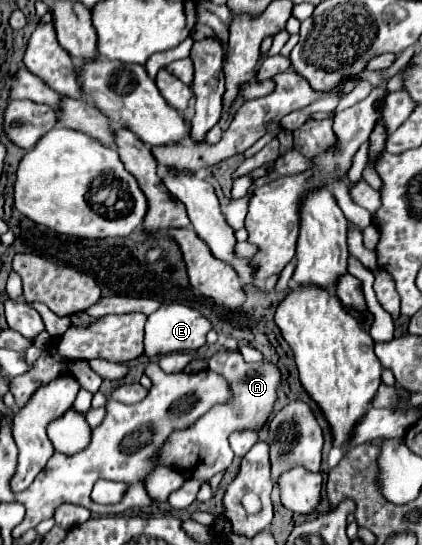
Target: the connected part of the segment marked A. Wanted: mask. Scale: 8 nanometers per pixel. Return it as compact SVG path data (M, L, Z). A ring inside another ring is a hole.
M218 349L208 359L208 369L216 371L230 383L232 397L226 403L214 405L206 415L202 415L202 419L198 419L190 427L182 431L172 431L166 445L162 445L154 455L158 467L174 469L186 481L188 479L210 481L216 473L226 471L234 459L228 437L234 431L260 431L274 411L274 405L278 401L278 389L282 385L282 371L274 363L270 361L246 363L240 351Z

